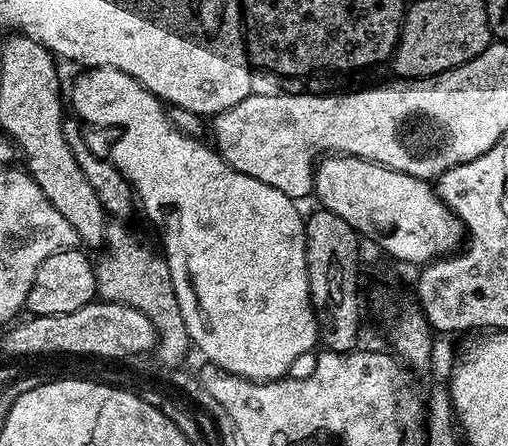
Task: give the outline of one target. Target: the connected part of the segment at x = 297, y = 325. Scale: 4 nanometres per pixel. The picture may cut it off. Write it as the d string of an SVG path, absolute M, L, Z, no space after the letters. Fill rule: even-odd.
M95 66L81 71L82 75L68 86L68 102L74 105L74 110L79 114L77 117L83 123L90 126L119 126L122 135L118 138L118 143L108 151L108 157L113 162L114 167L127 178L140 203L140 210L146 213L146 218L162 233L162 246L164 257L170 274L174 280L174 291L176 300L180 304L180 312L186 321L186 327L190 333L190 341L206 357L207 363L224 368L241 378L250 378L253 382L273 382L274 379L283 377L286 370L301 354L306 354L315 345L319 345L318 321L314 315L314 305L310 302L310 277L306 267L306 223L304 214L297 210L295 199L284 196L280 188L272 188L272 184L260 184L252 176L244 172L236 172L225 162L217 149L211 145L205 146L198 142L197 137L182 134L170 123L169 113L164 109L162 99L156 97L150 90L139 86L137 80L128 76L128 72L120 72L116 68L107 66Z

